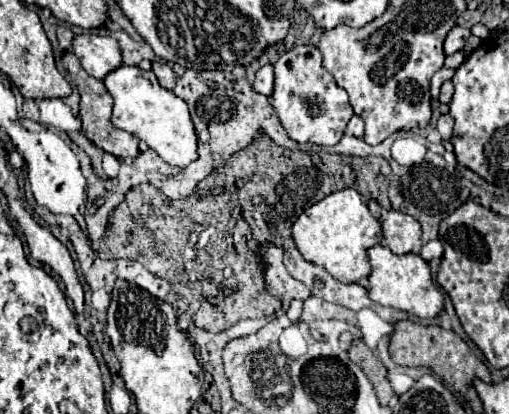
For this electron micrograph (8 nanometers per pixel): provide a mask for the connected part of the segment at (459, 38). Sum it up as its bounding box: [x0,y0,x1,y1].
[443,26,471,56]

